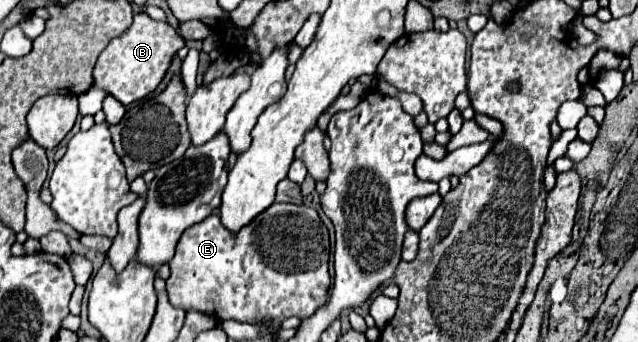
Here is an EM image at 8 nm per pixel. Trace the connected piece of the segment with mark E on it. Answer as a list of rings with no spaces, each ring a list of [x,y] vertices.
[[[274,203],[250,223],[250,227],[242,227],[238,235],[230,235],[218,219],[218,215],[210,215],[202,223],[184,231],[176,245],[176,255],[170,259],[170,279],[166,281],[166,291],[170,295],[170,303],[182,309],[206,311],[206,315],[214,315],[214,319],[236,319],[244,323],[254,323],[258,319],[278,319],[284,321],[288,317],[312,317],[314,311],[326,303],[330,289],[328,275],[328,255],[330,255],[330,237],[328,229],[320,221],[316,209],[304,205],[288,205]]]

